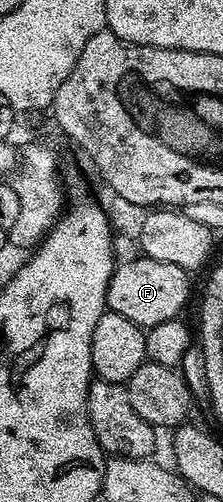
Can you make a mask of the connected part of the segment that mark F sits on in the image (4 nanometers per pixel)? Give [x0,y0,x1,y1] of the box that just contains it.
[105,257,190,329]

